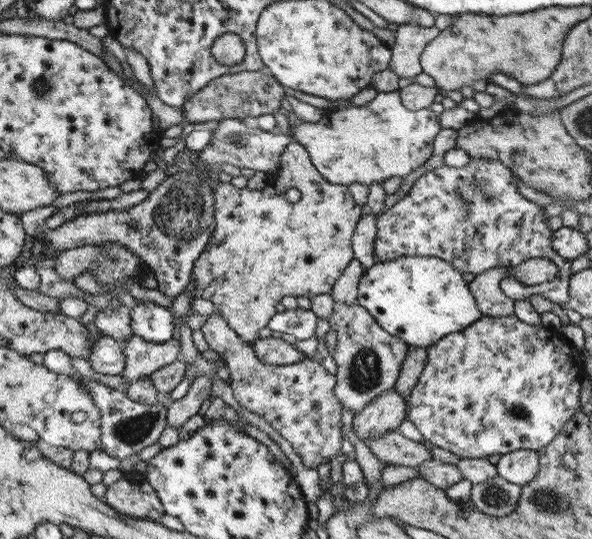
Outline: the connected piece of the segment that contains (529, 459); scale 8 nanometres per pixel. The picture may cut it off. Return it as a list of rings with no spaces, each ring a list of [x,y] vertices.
[[[517,449],[501,455],[495,466],[498,476],[514,485],[526,486],[538,473],[539,455],[537,450]]]

